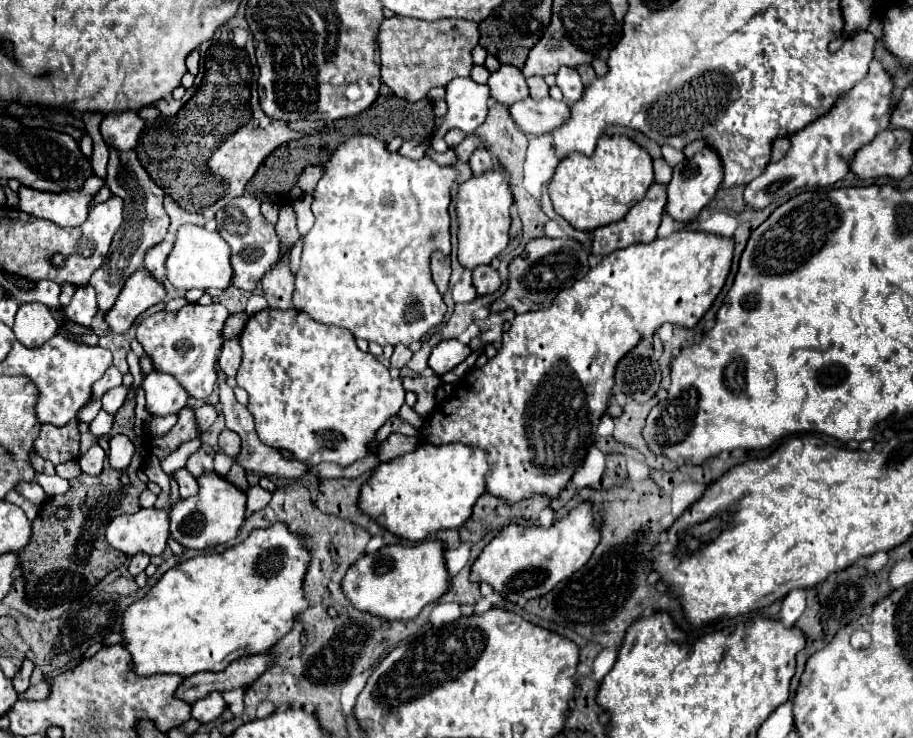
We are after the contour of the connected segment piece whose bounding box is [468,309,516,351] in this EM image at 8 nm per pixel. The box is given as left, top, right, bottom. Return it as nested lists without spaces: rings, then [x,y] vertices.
[[[506,309],[506,311],[502,311],[502,313],[490,313],[486,319],[478,319],[476,325],[480,327],[482,333],[480,333],[478,337],[474,337],[474,339],[468,343],[468,347],[470,347],[472,351],[482,351],[484,345],[488,345],[488,343],[498,343],[500,337],[502,337],[502,323],[504,323],[504,321],[512,321],[514,315],[516,315],[516,313],[512,313],[512,309]]]

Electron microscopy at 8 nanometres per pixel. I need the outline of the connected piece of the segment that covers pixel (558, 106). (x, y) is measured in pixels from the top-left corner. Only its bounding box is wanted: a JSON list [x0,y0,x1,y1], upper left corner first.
[508,97,568,135]

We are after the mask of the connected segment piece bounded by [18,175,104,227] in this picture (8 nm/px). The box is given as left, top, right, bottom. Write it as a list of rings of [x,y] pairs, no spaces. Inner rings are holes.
[[[96,175],[84,185],[84,193],[44,193],[28,187],[20,187],[20,209],[32,217],[54,221],[60,227],[76,227],[88,215],[88,203],[92,195],[104,185]]]

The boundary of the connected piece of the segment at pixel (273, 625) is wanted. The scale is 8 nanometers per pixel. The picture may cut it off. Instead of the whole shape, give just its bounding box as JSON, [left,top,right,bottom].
[122,525,308,677]

